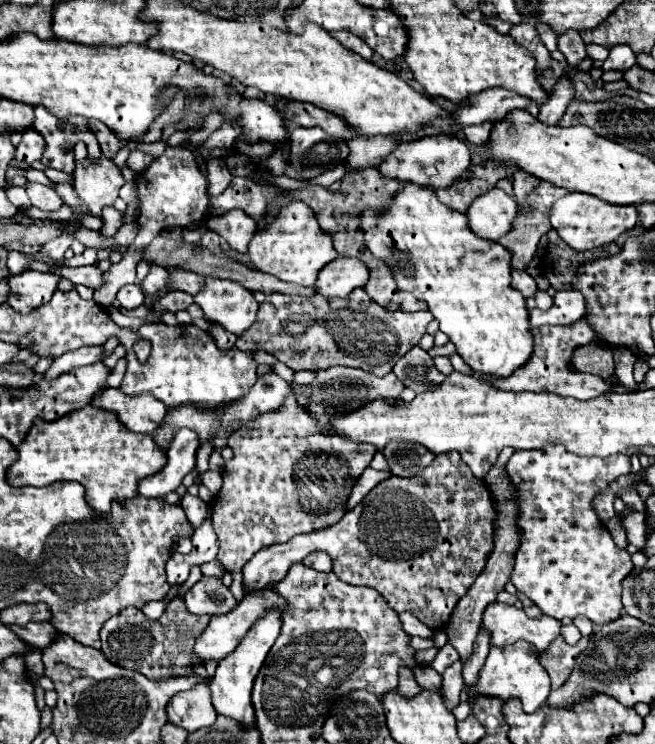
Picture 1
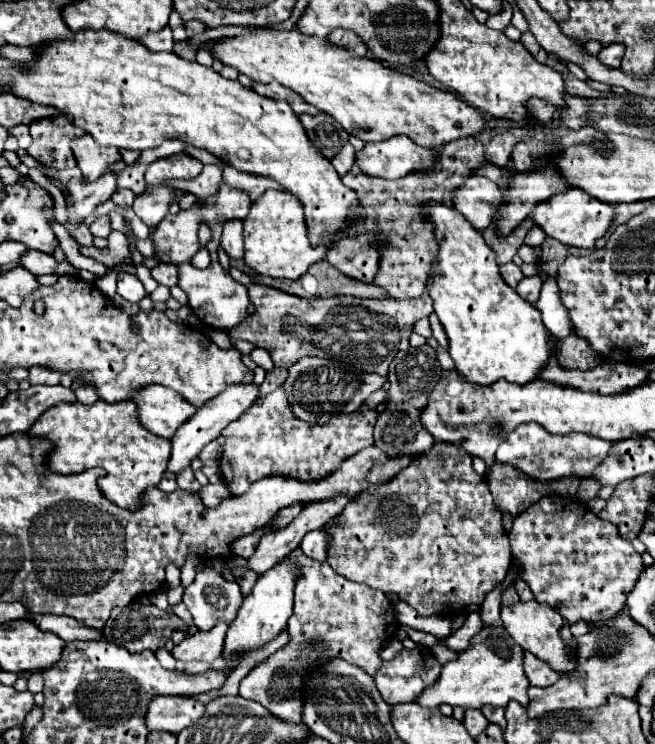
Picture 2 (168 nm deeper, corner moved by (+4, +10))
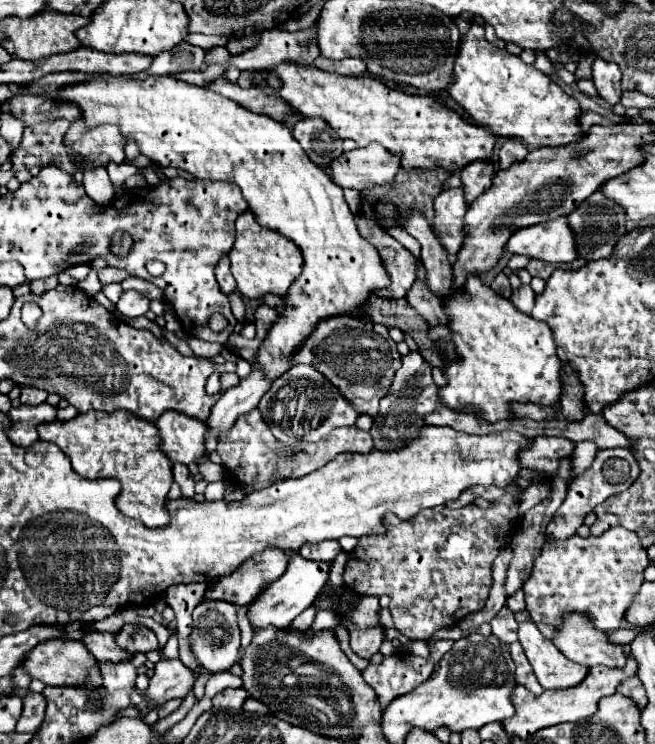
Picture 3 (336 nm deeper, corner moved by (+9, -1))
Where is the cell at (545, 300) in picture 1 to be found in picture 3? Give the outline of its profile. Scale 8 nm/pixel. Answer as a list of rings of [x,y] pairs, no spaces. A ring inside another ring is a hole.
[[[521,285],[519,289],[513,289],[509,301],[523,313],[531,313],[533,303],[535,303],[535,291],[531,289],[531,285]]]

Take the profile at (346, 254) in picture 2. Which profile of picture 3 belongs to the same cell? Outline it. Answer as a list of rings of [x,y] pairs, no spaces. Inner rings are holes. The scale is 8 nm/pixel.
[[[379,231],[379,255],[383,259],[385,271],[389,271],[391,285],[377,291],[377,295],[389,299],[405,297],[415,281],[415,257],[385,231]]]

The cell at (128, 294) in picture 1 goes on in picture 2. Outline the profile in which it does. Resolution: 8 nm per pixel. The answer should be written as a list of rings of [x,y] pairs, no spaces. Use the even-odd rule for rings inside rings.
[[[122,272],[118,276],[118,294],[128,302],[140,302],[146,296],[146,290],[144,290],[142,282],[134,274]]]

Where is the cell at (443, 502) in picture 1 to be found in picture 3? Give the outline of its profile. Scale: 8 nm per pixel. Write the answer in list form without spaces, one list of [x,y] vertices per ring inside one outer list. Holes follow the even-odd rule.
[[[505,495],[505,499],[499,499],[499,507],[493,507],[493,509],[479,509],[475,505],[465,505],[461,509],[443,509],[443,511],[433,511],[433,509],[423,509],[419,511],[415,517],[407,519],[407,521],[401,521],[397,515],[393,513],[387,513],[383,517],[383,525],[385,525],[385,533],[383,535],[365,535],[359,539],[357,547],[353,551],[347,553],[347,565],[345,565],[345,571],[343,571],[343,583],[345,587],[353,589],[355,593],[359,595],[389,595],[391,597],[391,605],[389,605],[389,611],[393,615],[393,623],[395,623],[395,629],[401,631],[403,635],[407,635],[409,639],[419,639],[419,641],[427,641],[435,631],[443,629],[443,627],[455,627],[469,611],[481,611],[485,607],[485,601],[489,599],[489,591],[491,591],[491,585],[493,585],[493,573],[491,573],[491,565],[497,557],[497,551],[501,547],[501,541],[497,535],[505,535],[505,531],[511,531],[513,527],[513,521],[517,517],[517,507],[513,503],[513,499],[509,499],[509,495]]]

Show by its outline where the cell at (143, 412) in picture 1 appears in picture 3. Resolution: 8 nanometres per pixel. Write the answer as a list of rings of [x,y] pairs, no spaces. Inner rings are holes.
[[[165,411],[155,427],[161,435],[161,451],[185,465],[195,463],[205,453],[205,423],[177,411]]]

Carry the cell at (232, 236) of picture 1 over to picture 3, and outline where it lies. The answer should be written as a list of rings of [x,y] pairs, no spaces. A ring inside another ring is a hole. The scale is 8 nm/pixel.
[[[223,255],[215,267],[215,277],[217,277],[217,283],[221,287],[223,293],[231,293],[235,291],[235,279],[233,279],[233,273],[231,273],[231,263],[229,263],[229,255]]]

